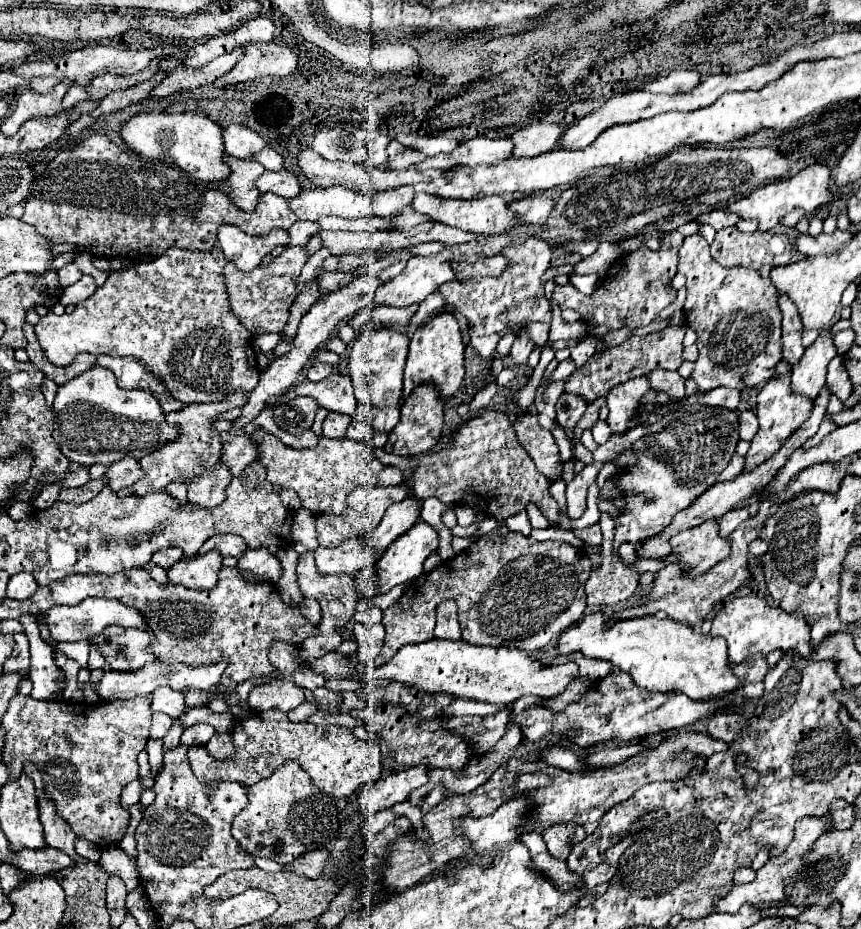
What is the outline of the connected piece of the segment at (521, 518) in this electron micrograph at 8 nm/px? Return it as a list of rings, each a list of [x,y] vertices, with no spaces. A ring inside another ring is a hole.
[[[520,512],[518,516],[510,516],[510,522],[506,522],[506,526],[512,532],[522,532],[524,536],[531,533],[531,524],[530,520],[528,520],[527,512]]]

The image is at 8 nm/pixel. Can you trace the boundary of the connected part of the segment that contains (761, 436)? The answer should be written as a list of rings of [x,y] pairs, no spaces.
[[[780,360],[778,366],[775,367],[774,378],[770,378],[766,382],[766,386],[758,392],[758,410],[756,410],[756,416],[760,420],[760,430],[758,434],[754,436],[752,440],[752,446],[746,454],[746,470],[752,470],[756,466],[760,466],[762,462],[766,462],[768,458],[772,458],[782,442],[786,442],[786,438],[810,416],[812,408],[814,408],[814,402],[812,398],[808,396],[802,396],[802,394],[794,394],[792,388],[790,388],[791,375],[786,375],[791,373],[792,368],[788,362]]]

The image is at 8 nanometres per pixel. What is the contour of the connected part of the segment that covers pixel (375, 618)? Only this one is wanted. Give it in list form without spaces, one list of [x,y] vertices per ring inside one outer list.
[[[368,608],[364,612],[354,614],[354,620],[356,622],[362,622],[366,626],[374,626],[374,624],[378,624],[382,620],[382,610],[380,608]]]

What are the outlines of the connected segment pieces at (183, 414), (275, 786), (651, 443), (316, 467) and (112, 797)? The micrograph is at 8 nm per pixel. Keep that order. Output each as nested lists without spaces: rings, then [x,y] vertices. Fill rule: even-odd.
[[[236,390],[234,394],[228,394],[224,400],[214,402],[214,404],[188,404],[184,410],[180,412],[170,412],[166,414],[168,422],[174,422],[180,430],[182,436],[172,444],[166,444],[162,448],[158,448],[156,452],[144,456],[142,462],[142,470],[144,470],[144,478],[140,478],[134,484],[134,494],[142,496],[154,490],[166,490],[166,484],[176,480],[176,482],[188,482],[192,480],[196,474],[202,474],[202,470],[208,470],[210,466],[220,462],[222,456],[222,442],[220,442],[220,434],[212,430],[212,424],[220,418],[220,414],[244,406],[248,402],[248,394],[244,390]]]
[[[286,762],[270,778],[248,788],[248,806],[234,818],[232,836],[252,856],[264,856],[278,864],[290,864],[298,856],[328,848],[340,832],[338,808],[328,794],[314,788],[298,762]]]
[[[684,402],[672,412],[672,416],[658,418],[658,422],[650,424],[648,434],[632,444],[632,450],[636,452],[636,464],[618,472],[616,488],[618,488],[618,494],[626,496],[626,504],[618,508],[610,498],[602,498],[602,496],[598,498],[600,512],[608,512],[616,522],[612,554],[618,554],[618,548],[624,542],[636,544],[660,534],[670,524],[672,516],[678,510],[684,510],[686,506],[690,506],[700,494],[704,494],[716,482],[716,478],[724,472],[732,454],[736,452],[736,444],[738,444],[736,412],[704,406],[700,402]]]
[[[256,430],[252,434],[258,446],[258,460],[268,470],[268,480],[272,484],[280,484],[282,488],[294,488],[302,500],[302,506],[312,510],[314,514],[342,514],[346,508],[346,496],[362,484],[380,484],[380,486],[404,486],[404,474],[396,466],[384,466],[368,446],[360,440],[328,440],[322,438],[318,446],[312,450],[294,450],[282,446],[272,434],[264,430]]]
[[[16,694],[16,698],[10,700],[10,706],[2,722],[2,728],[6,730],[2,762],[8,768],[10,780],[22,776],[22,764],[26,760],[34,762],[42,772],[46,794],[50,794],[50,798],[58,808],[58,814],[70,824],[76,836],[84,836],[86,840],[98,844],[100,848],[118,844],[124,838],[130,820],[130,812],[120,804],[120,794],[128,782],[138,778],[136,758],[144,750],[148,740],[150,720],[152,720],[150,702],[152,702],[152,694],[136,696],[130,700],[114,700],[114,702],[102,700],[98,704],[64,702],[64,700],[46,702]]]

